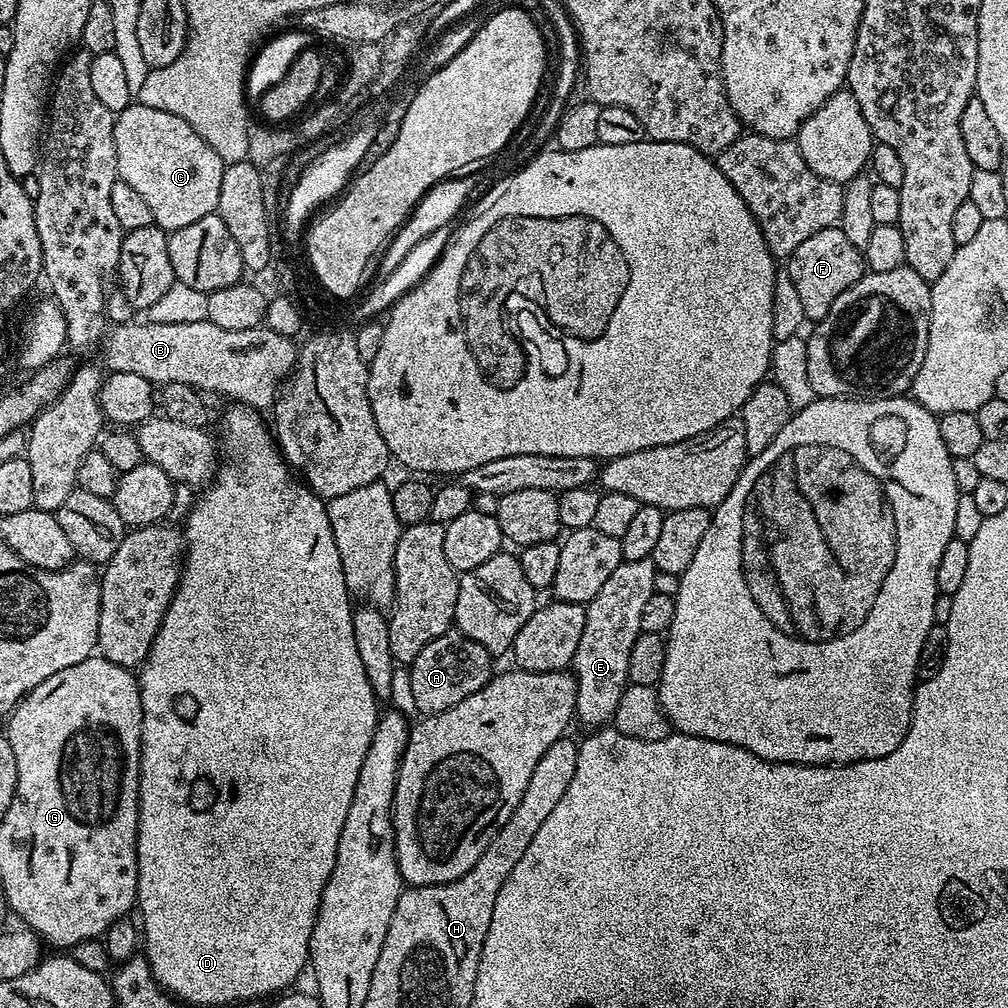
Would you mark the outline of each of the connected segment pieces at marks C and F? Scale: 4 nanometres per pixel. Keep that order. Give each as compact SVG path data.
M139 102L115 113L116 174L150 206L152 223L171 234L219 209L224 160L182 118Z
M837 226L810 234L810 238L806 238L806 242L802 242L802 246L787 257L786 271L790 274L790 282L794 282L798 290L805 321L815 322L830 314L830 306L834 306L834 298L838 298L838 294L861 280L866 265L862 249L854 246L854 242L850 242L850 238L846 238L843 230Z

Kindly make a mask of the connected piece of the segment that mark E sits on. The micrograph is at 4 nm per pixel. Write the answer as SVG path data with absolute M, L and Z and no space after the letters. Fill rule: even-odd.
M651 557L621 561L584 609L586 630L570 665L576 678L576 716L584 724L604 726L616 715L629 683L630 654L641 633L643 607L655 592L656 574Z

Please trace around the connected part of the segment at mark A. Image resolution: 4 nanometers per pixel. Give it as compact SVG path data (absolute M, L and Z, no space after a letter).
M450 630L434 642L422 646L422 654L414 658L408 668L410 686L414 689L414 706L421 717L433 716L442 710L450 710L450 706L458 706L462 698L470 698L494 675L494 658L485 648L478 646L466 634Z

